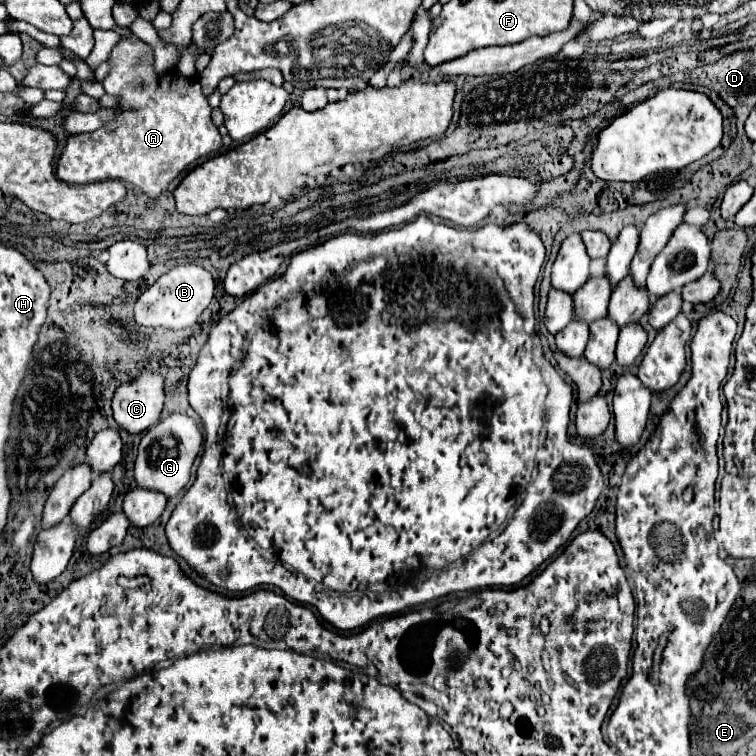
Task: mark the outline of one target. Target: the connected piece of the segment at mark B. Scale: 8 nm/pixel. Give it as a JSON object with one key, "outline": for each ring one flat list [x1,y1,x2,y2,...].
{"outline":[[197,264,175,266,171,272,163,274,137,298,133,306,135,322,147,328,167,328,167,330,181,330,193,326,201,316,201,312,213,300,213,294,215,294,215,280,207,270,203,270]]}

